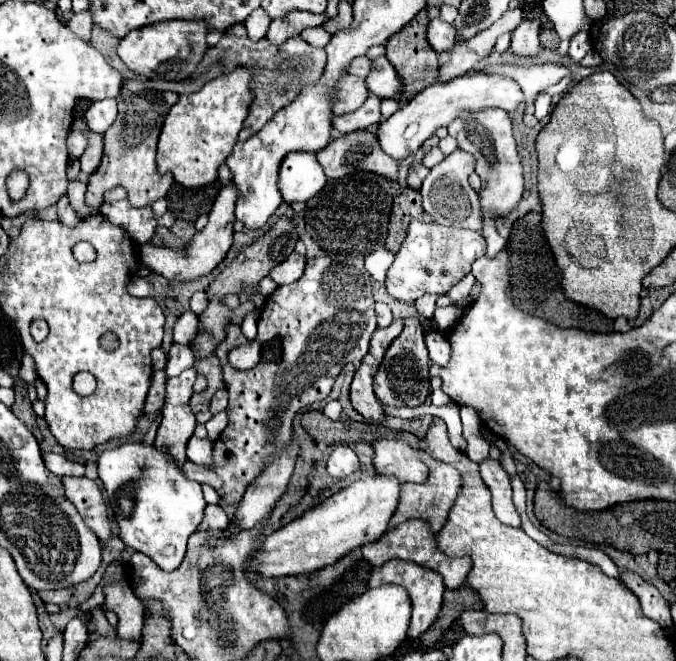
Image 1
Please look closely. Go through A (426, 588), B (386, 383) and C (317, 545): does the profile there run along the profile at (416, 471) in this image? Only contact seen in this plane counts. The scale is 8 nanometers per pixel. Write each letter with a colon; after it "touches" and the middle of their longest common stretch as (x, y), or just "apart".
A: apart
B: apart
C: touches (389, 474)

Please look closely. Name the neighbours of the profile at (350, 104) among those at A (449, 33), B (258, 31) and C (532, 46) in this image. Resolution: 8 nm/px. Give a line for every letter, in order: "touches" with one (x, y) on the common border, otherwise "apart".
A: apart
B: apart
C: apart

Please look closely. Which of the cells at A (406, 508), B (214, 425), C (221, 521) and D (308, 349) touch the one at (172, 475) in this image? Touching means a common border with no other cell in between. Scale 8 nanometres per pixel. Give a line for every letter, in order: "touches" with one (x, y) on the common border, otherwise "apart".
A: apart
B: apart
C: touches (203, 517)
D: touches (188, 477)

